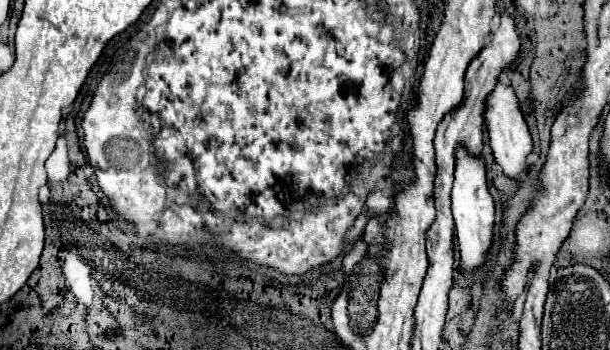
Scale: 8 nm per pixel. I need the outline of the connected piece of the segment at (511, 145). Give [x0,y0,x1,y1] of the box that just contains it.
[485,83,533,181]

